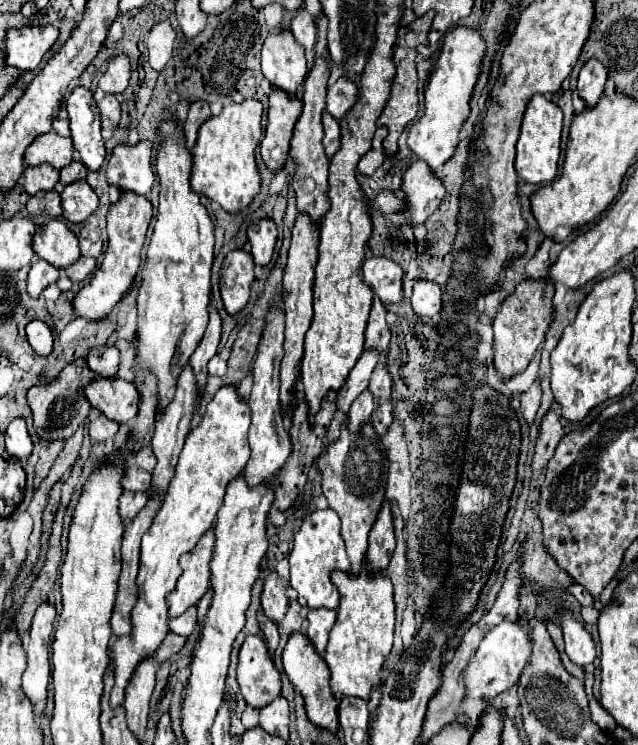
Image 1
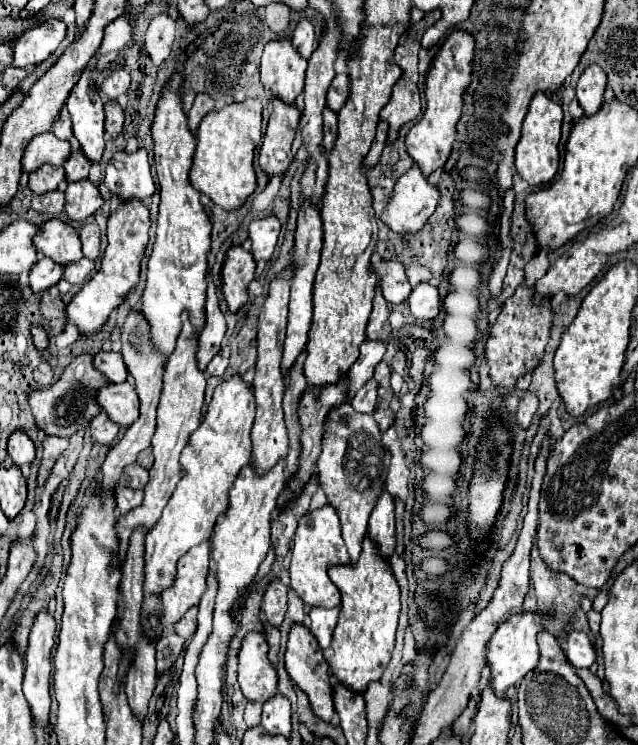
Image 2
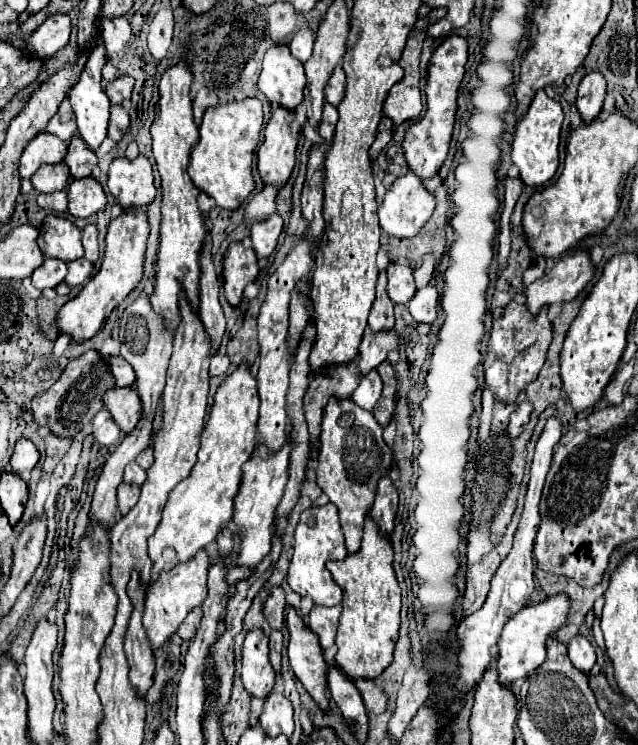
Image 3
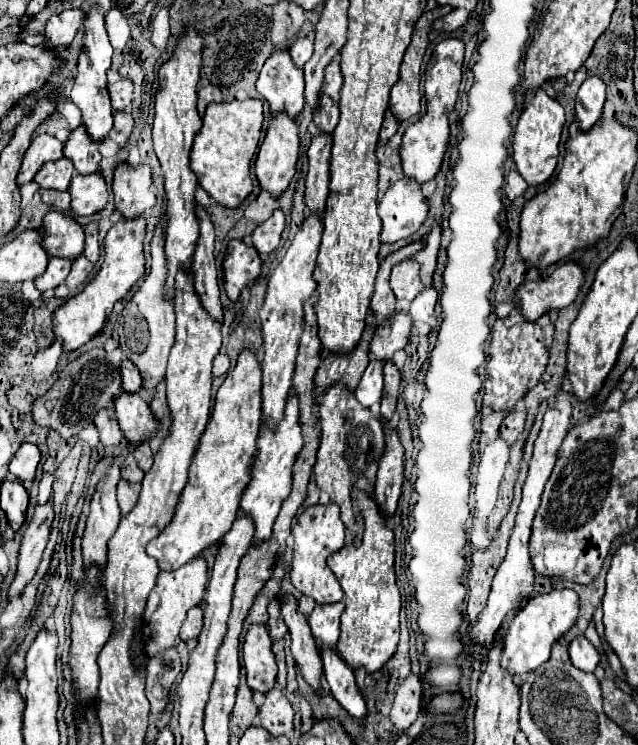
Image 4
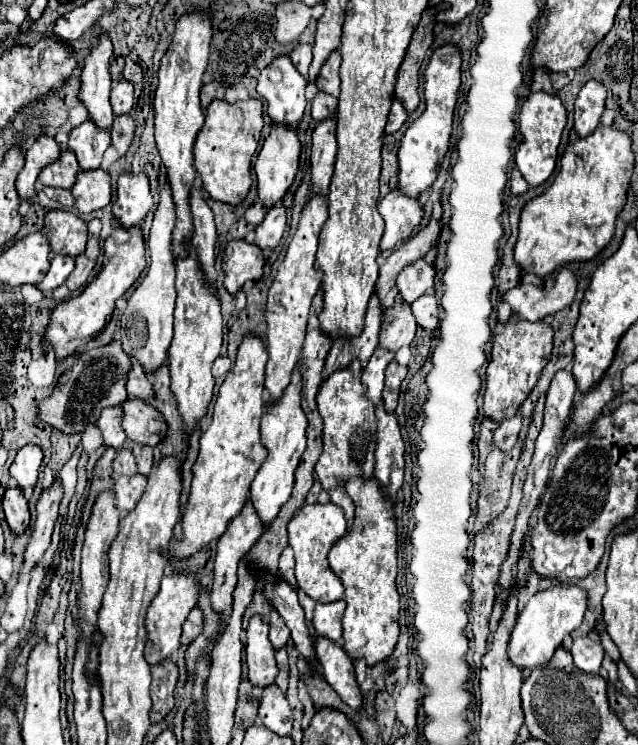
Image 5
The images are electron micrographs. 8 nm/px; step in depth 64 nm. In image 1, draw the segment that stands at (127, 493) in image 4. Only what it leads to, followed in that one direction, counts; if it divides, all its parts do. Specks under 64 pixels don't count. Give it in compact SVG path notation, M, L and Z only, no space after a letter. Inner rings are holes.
M124 490L122 496L120 496L120 516L122 516L122 520L134 518L144 508L146 502L148 502L146 492L128 492L128 490Z

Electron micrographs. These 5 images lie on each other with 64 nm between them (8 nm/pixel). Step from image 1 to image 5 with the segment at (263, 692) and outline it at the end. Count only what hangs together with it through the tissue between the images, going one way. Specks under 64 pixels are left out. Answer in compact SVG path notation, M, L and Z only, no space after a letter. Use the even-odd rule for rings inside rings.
M254 614L250 618L250 624L246 628L248 640L246 640L246 662L248 662L248 678L252 684L258 686L270 686L276 680L278 668L274 654L276 650L272 648L268 640L268 624Z

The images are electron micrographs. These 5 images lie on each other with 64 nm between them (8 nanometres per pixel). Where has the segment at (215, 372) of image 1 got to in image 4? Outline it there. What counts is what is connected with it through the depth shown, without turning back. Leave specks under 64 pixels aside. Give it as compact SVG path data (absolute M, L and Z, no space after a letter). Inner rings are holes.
M218 354L218 356L214 358L212 374L214 374L214 376L222 376L222 374L226 374L226 372L228 372L228 368L230 368L230 360L228 360L228 356Z

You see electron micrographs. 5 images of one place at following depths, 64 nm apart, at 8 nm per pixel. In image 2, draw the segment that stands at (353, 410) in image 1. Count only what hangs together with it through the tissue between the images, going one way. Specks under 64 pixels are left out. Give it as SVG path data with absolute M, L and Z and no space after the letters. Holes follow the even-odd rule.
M370 378L350 400L350 404L364 414L372 414L376 408L376 400L378 400L378 384L376 378Z

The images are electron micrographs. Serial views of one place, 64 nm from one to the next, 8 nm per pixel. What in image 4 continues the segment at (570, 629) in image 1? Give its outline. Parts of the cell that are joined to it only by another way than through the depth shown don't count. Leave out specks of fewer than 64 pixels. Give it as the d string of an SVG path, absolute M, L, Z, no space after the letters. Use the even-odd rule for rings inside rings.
M580 636L580 638L574 638L572 642L570 642L570 660L572 660L572 664L576 666L576 668L580 668L580 670L584 670L584 672L594 672L594 668L598 666L598 662L600 662L600 654L598 654L598 650L584 638L584 636Z

